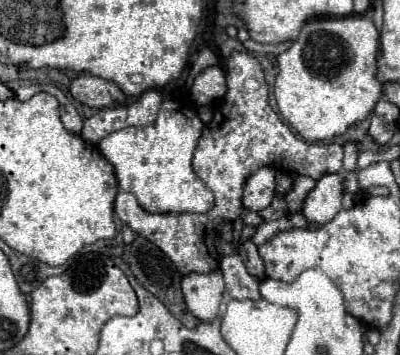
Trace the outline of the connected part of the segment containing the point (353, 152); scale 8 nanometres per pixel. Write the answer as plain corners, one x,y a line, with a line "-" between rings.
347,143
345,147
345,159
343,159
343,169
345,171
355,171
357,169
357,147
355,147
355,143

